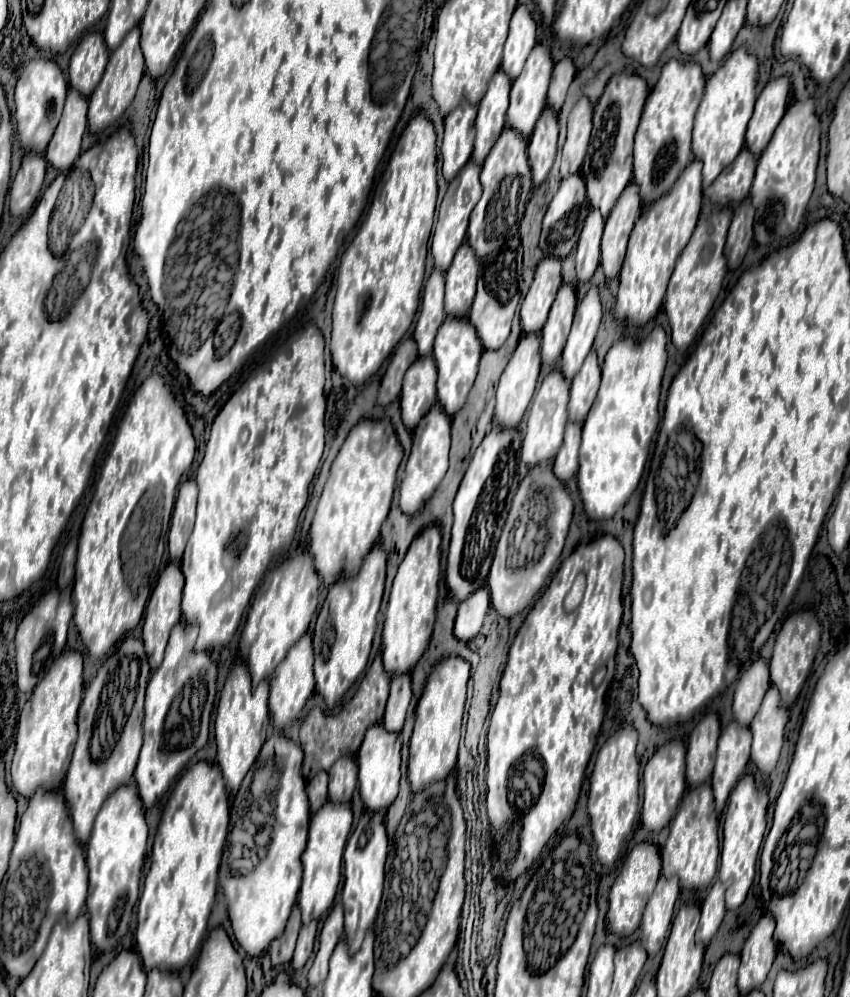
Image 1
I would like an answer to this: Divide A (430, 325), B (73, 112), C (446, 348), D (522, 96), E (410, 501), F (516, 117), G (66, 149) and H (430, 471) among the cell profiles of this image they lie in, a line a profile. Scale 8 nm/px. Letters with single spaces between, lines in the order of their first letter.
A
B G
C
D F
E H

